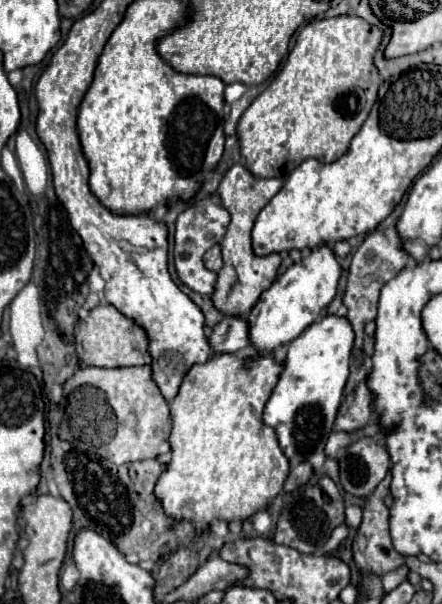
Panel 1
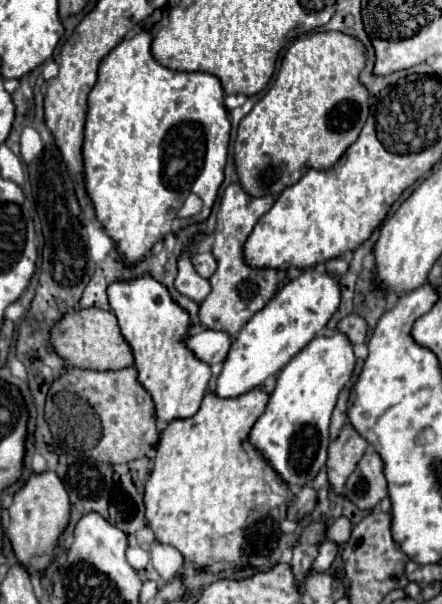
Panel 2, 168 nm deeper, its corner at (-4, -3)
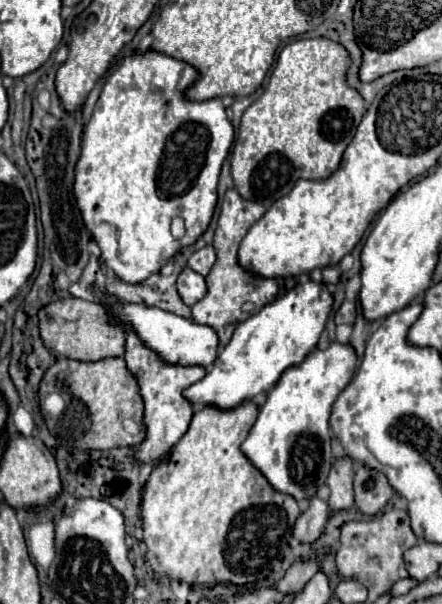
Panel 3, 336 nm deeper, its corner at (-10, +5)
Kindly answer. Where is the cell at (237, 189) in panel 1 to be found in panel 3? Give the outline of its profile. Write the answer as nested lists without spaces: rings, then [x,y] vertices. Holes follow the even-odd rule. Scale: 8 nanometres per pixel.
[[[228,190],[222,202],[220,218],[218,218],[218,228],[214,234],[214,248],[216,248],[216,264],[206,276],[208,292],[206,296],[192,306],[192,318],[198,324],[206,324],[218,332],[220,346],[226,346],[230,342],[230,336],[234,334],[234,328],[244,322],[248,316],[258,312],[262,306],[270,304],[276,294],[278,294],[278,284],[274,278],[262,278],[260,274],[248,272],[244,266],[238,262],[238,246],[250,226],[260,220],[266,212],[264,204],[258,204],[254,200],[246,200],[238,194],[238,190]]]

